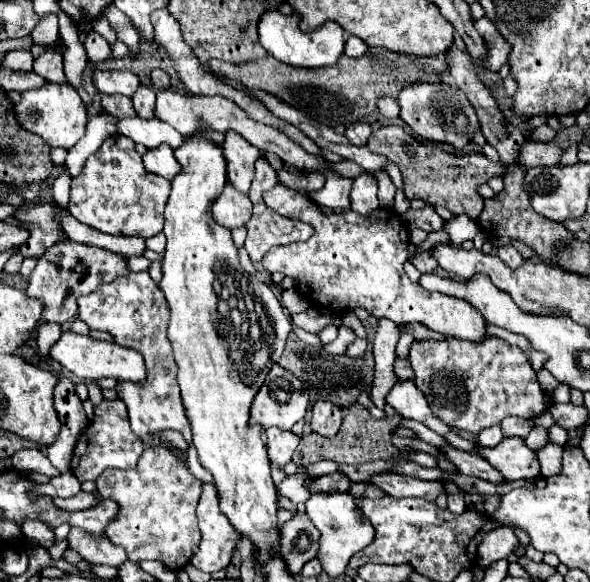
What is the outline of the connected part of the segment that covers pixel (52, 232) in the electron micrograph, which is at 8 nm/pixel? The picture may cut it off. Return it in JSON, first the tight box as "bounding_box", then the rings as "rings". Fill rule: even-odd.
{"bounding_box":[16,203,64,259],"rings":[[[36,203],[32,207],[24,205],[16,209],[16,219],[30,229],[30,239],[20,249],[24,257],[40,259],[40,255],[44,255],[44,251],[50,249],[64,233],[54,219],[56,213],[58,207],[54,203]]]}

